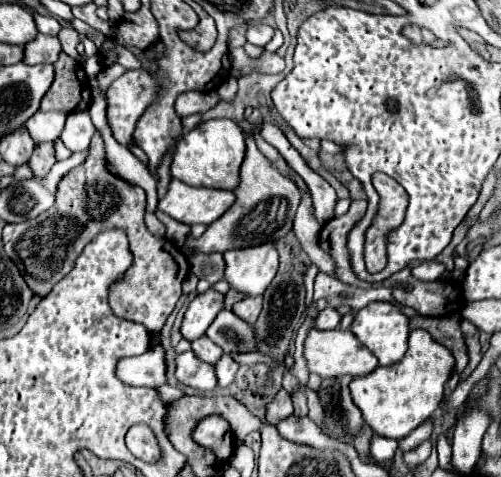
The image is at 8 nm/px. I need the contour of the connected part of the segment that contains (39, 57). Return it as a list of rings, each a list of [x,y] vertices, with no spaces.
[[[37,34],[35,40],[25,44],[23,52],[25,52],[23,62],[27,62],[27,64],[43,64],[43,62],[53,64],[61,52],[61,44],[55,36]]]

